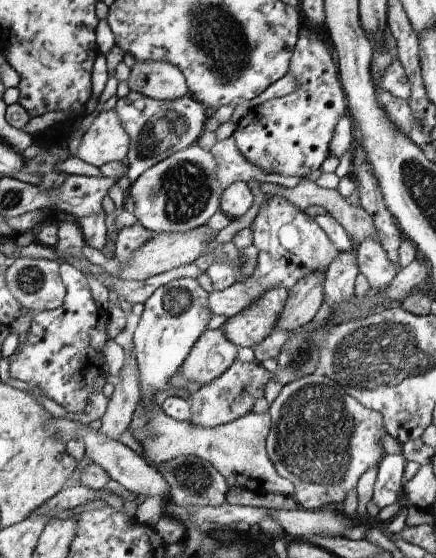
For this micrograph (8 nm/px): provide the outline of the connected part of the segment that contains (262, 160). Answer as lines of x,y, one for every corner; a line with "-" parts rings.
302,30
290,60
290,71
298,79
298,89
286,97
252,108
239,123
232,137
238,153
250,164
281,176
307,176
330,155
330,142
338,120
347,111
347,99
337,79
337,67
325,41
317,31

